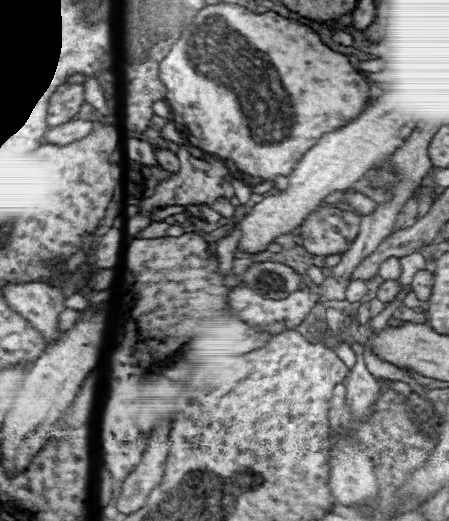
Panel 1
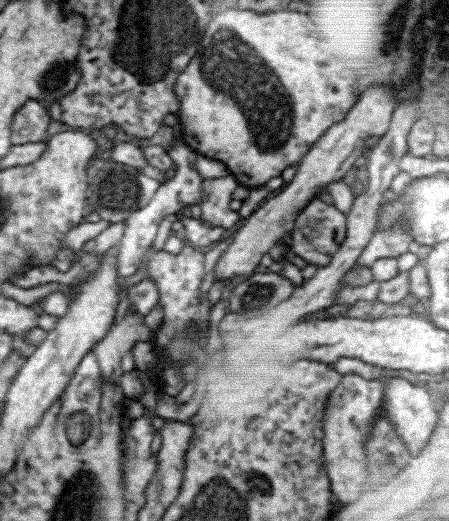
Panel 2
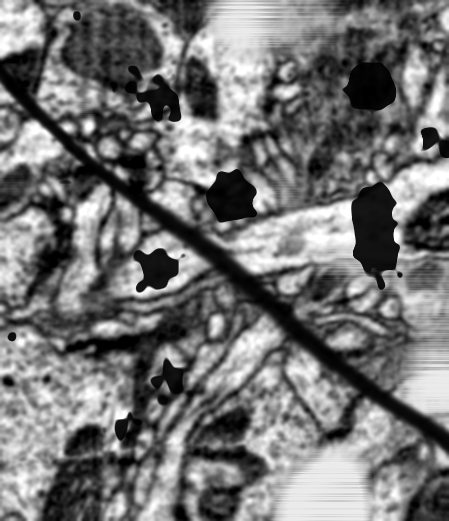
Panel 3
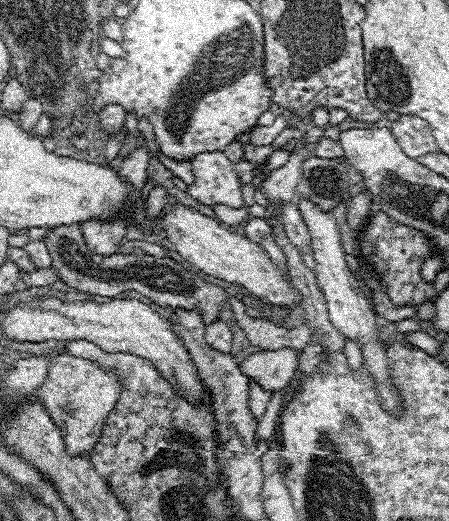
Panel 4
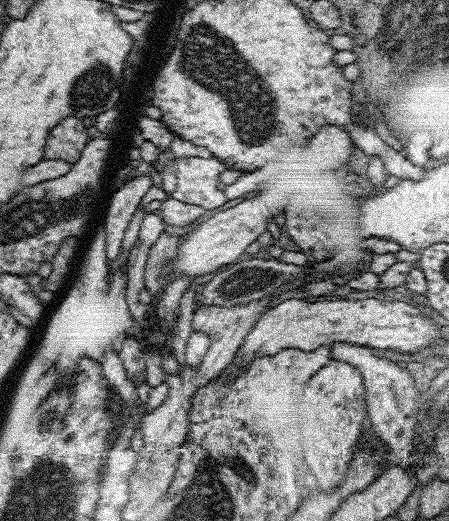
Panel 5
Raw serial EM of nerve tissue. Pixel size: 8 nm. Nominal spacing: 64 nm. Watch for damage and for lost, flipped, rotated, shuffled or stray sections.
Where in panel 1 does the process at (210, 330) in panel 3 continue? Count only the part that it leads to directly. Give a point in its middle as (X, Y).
(244, 458)

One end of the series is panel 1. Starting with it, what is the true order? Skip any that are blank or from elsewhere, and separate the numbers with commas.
1, 2, 5, 4, 3

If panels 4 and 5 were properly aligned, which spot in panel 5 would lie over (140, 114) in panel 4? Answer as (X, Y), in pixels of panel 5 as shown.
(296, 128)

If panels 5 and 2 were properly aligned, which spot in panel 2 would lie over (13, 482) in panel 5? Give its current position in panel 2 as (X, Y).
(58, 485)

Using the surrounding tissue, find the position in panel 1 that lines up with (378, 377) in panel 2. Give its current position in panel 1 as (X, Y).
(384, 375)

